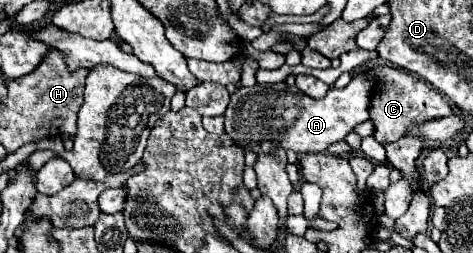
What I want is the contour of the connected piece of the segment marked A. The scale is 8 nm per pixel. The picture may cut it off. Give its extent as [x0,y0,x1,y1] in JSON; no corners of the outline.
[223,74,373,154]

